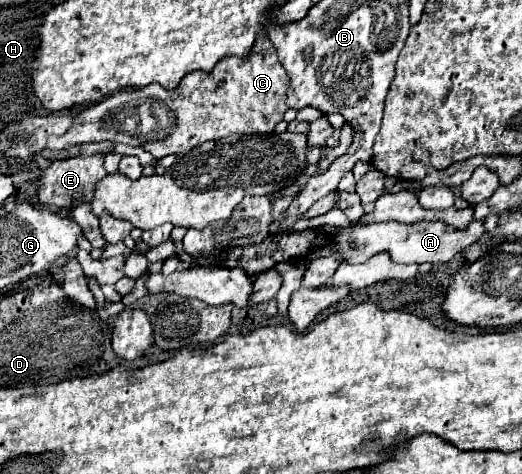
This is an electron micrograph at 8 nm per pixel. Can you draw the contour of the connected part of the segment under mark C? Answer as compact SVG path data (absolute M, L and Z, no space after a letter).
M260 33L250 57L228 57L210 73L188 73L174 91L148 85L108 95L100 103L80 111L70 131L60 137L50 137L48 149L60 151L80 143L116 141L142 147L154 157L184 157L204 141L234 133L272 133L284 117L288 87L290 77L278 61L274 45L266 33Z

